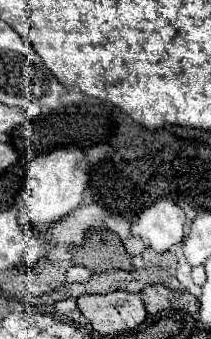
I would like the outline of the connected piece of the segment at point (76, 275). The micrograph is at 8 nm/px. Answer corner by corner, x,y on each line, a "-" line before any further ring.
74,265
66,271
66,279
68,281
76,281
76,283
84,283
90,279
90,271
86,267
80,267
80,265

